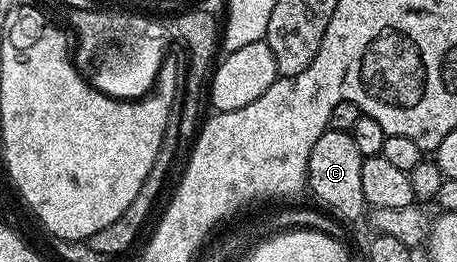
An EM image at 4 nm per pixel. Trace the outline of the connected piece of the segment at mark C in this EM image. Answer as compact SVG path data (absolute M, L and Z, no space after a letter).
M343 129L324 130L322 135L310 147L308 156L308 168L306 170L306 185L317 202L330 207L331 213L338 211L342 217L354 219L365 208L364 196L362 195L362 163L364 156L354 144L351 132Z

